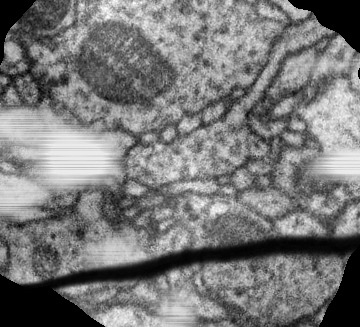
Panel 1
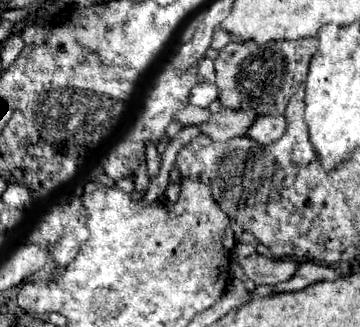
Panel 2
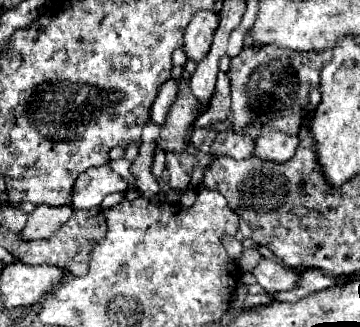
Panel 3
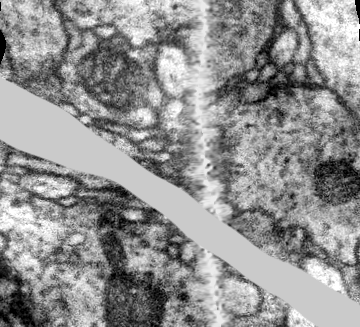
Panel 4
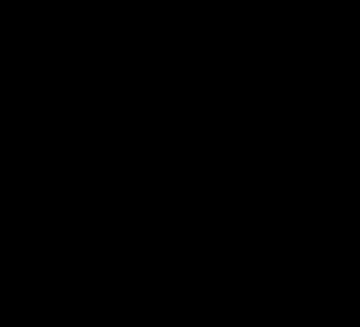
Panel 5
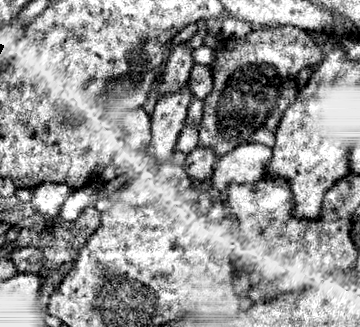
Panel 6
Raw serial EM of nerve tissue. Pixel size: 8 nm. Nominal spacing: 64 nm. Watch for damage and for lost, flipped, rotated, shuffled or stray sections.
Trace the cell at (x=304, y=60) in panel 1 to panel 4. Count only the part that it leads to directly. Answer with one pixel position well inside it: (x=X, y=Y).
(x=54, y=186)

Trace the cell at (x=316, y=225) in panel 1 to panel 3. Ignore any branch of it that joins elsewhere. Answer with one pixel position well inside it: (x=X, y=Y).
(x=274, y=148)

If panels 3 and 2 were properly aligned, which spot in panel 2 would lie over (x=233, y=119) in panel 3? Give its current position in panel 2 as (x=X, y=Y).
(x=214, y=106)

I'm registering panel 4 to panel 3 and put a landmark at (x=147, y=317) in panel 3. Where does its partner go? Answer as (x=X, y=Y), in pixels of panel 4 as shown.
(x=342, y=160)

